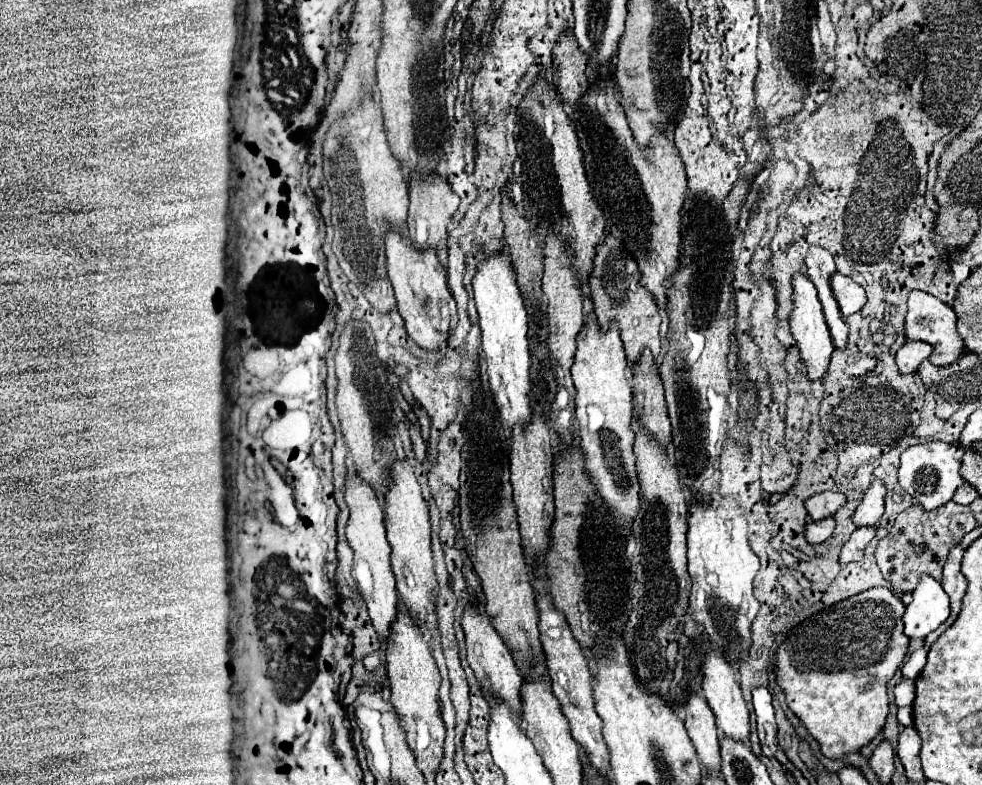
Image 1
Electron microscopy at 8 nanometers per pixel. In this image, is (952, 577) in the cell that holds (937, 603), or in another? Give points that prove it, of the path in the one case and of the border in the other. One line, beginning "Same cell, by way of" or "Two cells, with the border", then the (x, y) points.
Two cells, with the border (925, 640), (927, 635), (936, 631), (937, 627), (940, 627), (950, 615), (950, 599), (947, 593), (945, 593), (940, 580)

